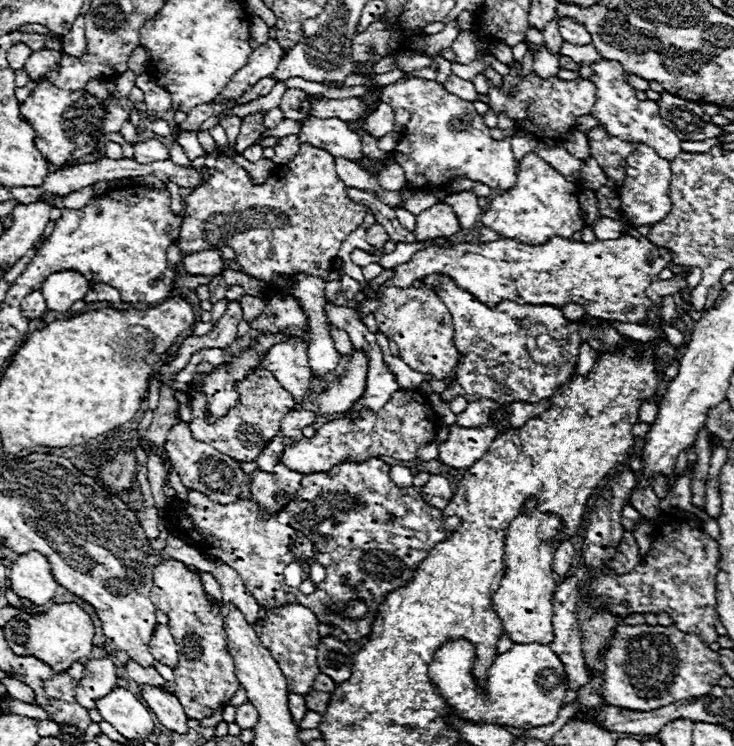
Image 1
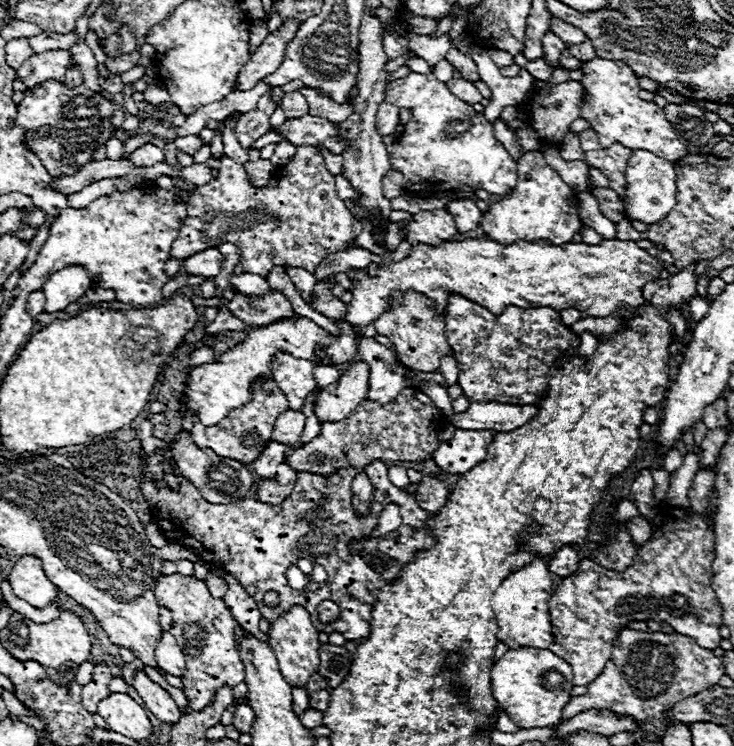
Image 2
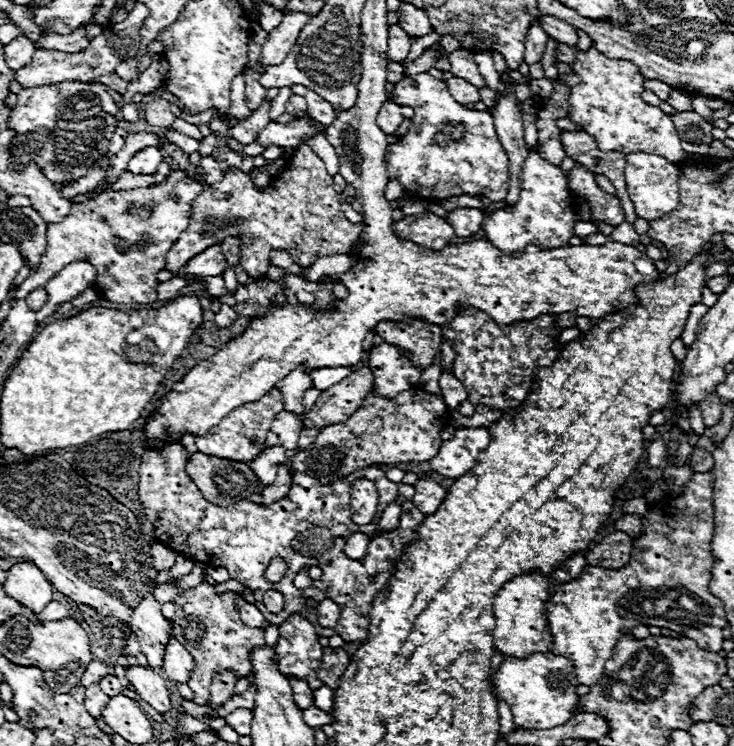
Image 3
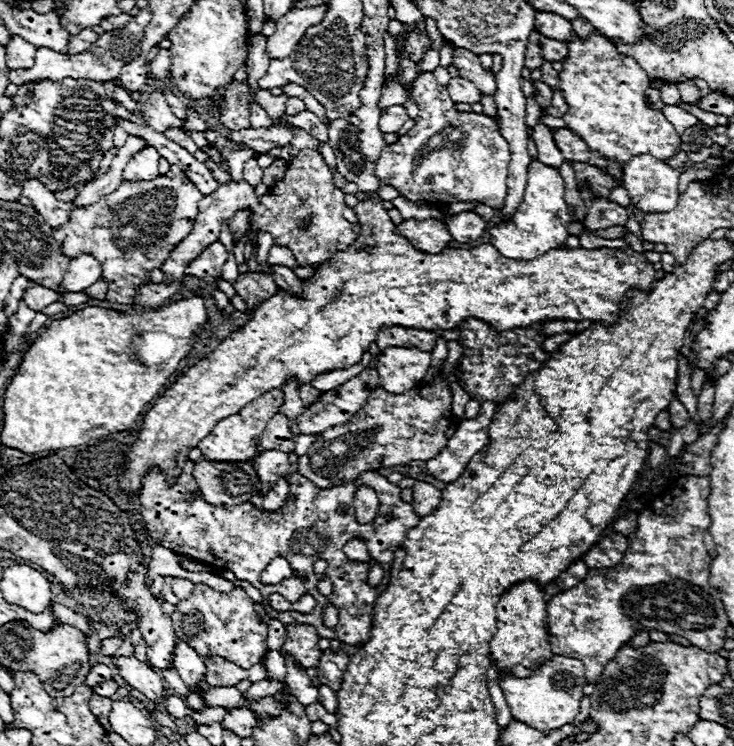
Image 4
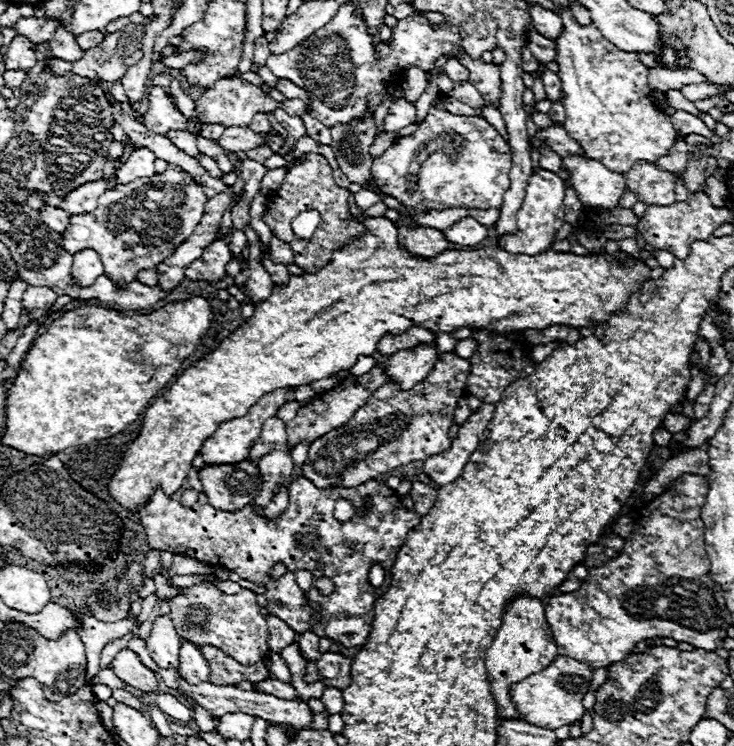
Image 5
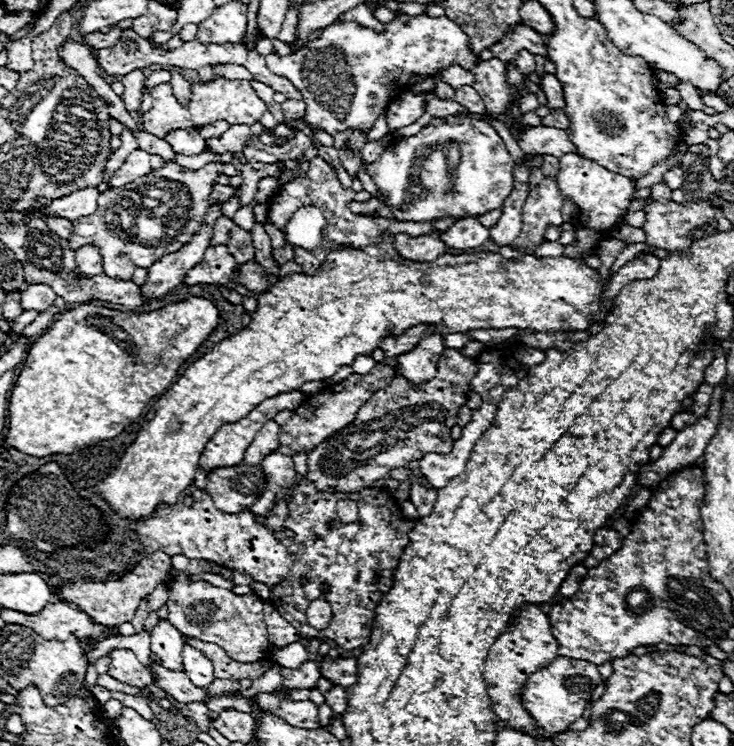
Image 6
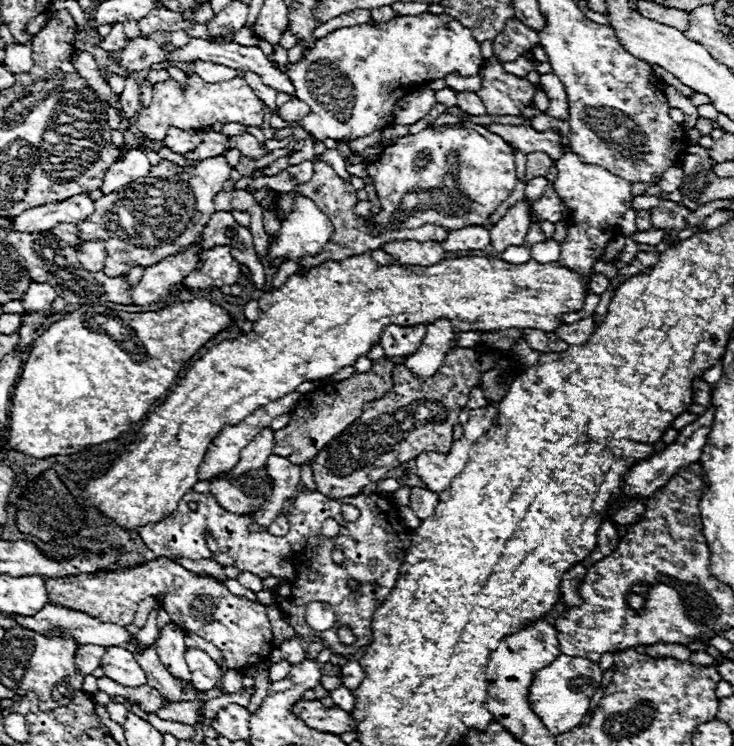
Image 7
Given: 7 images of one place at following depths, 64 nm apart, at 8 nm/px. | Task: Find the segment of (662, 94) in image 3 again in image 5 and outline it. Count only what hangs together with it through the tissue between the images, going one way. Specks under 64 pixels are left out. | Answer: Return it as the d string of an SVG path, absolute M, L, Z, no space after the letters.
M670 90L670 92L666 92L666 96L668 96L668 104L670 104L672 108L676 108L676 110L684 110L684 112L694 114L696 118L702 118L702 116L700 116L700 110L696 110L694 104L692 104L680 90Z

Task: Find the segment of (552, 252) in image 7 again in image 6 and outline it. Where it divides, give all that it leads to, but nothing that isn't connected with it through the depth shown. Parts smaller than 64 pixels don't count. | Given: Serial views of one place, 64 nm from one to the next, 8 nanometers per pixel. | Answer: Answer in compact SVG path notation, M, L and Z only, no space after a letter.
M542 242L542 246L538 246L538 250L534 252L536 258L556 258L556 256L562 256L564 252L564 246L558 244L558 242Z

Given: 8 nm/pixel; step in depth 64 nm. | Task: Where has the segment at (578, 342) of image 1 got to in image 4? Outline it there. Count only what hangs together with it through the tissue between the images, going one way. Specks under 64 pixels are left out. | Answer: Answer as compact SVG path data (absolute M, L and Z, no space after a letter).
M468 318L458 326L462 330L462 336L458 342L464 344L464 356L460 358L462 364L462 388L470 394L470 398L476 398L478 402L494 402L500 404L530 372L538 370L542 362L548 360L550 354L542 352L544 334L540 334L540 326L528 326L528 328L516 328L498 332L486 322L480 322L476 318Z

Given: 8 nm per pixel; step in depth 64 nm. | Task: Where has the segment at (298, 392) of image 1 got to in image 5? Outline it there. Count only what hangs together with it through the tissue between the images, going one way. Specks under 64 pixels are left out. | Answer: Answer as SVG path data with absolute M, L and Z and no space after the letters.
M290 402L290 404L282 406L282 410L278 410L276 416L282 418L282 422L288 422L288 420L292 420L296 416L298 410L300 410L300 402Z

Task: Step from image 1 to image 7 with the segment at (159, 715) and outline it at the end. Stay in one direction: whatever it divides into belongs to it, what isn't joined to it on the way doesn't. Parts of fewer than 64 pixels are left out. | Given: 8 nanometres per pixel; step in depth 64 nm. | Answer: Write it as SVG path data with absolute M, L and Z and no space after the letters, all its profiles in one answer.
M120 646L106 648L106 654L100 658L100 668L104 670L104 676L112 678L118 684L124 684L124 686L146 684L144 670L138 666L134 656Z

